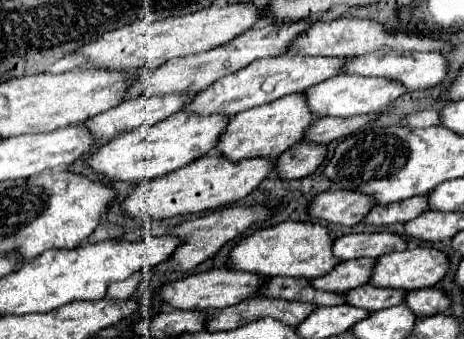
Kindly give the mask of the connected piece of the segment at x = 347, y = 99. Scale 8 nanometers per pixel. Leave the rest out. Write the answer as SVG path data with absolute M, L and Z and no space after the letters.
M334 76L312 88L304 90L306 104L312 108L316 116L356 116L356 114L372 114L380 112L388 102L404 94L406 88L386 78L364 78L364 76Z

